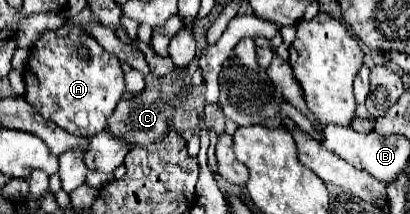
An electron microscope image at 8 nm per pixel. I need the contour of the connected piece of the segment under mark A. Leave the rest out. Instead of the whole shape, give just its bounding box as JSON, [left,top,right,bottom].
[24,24,124,138]

